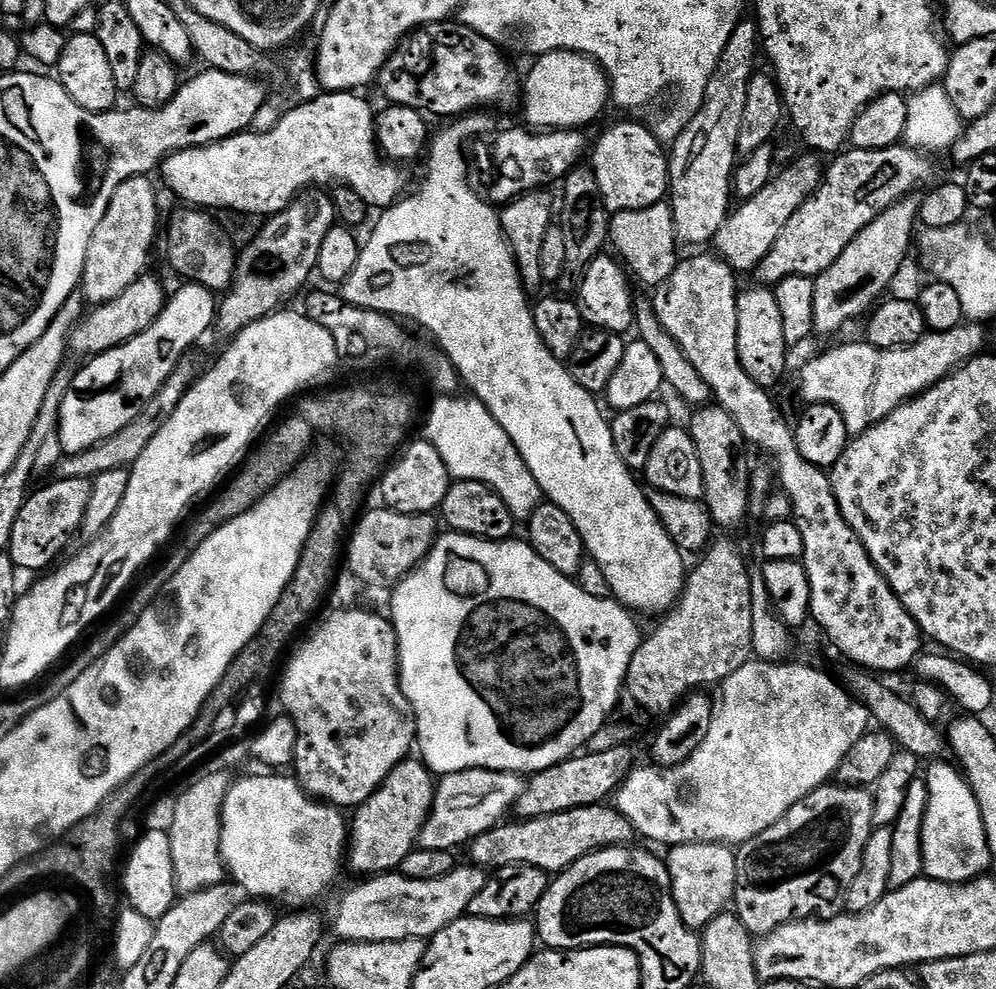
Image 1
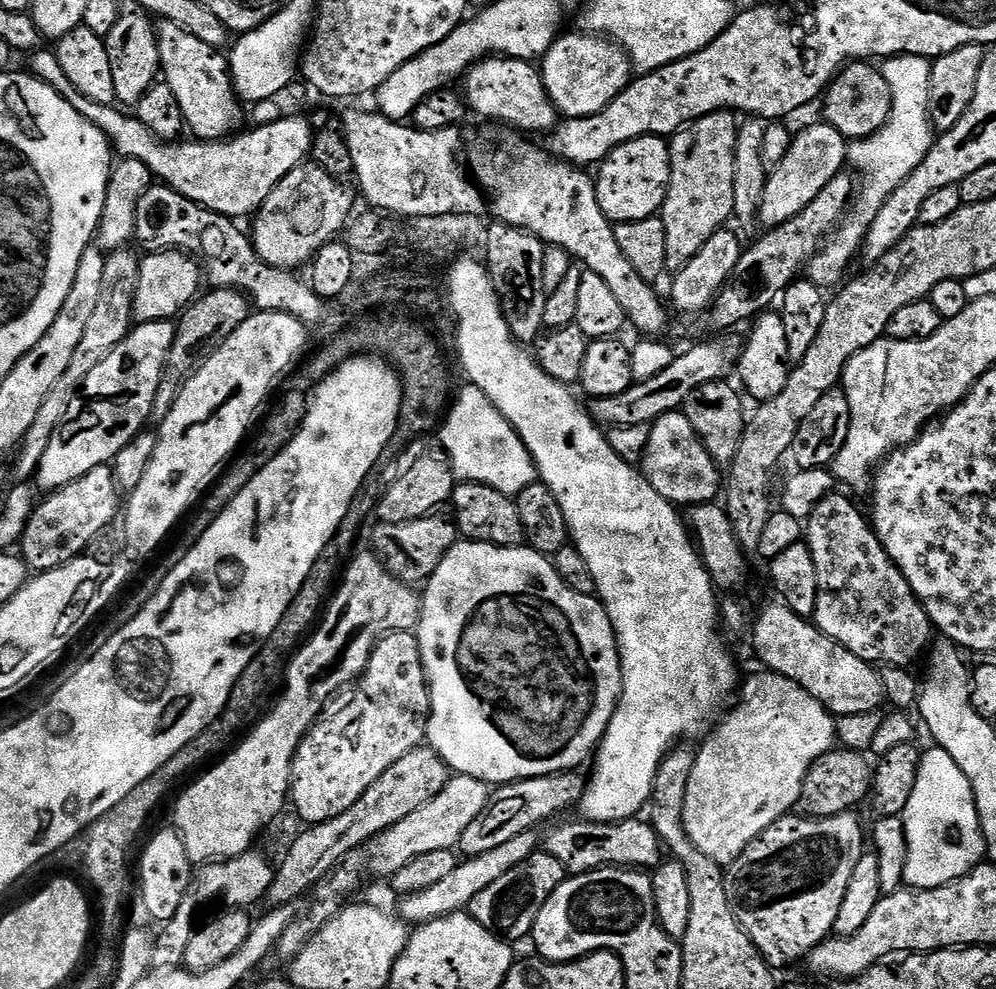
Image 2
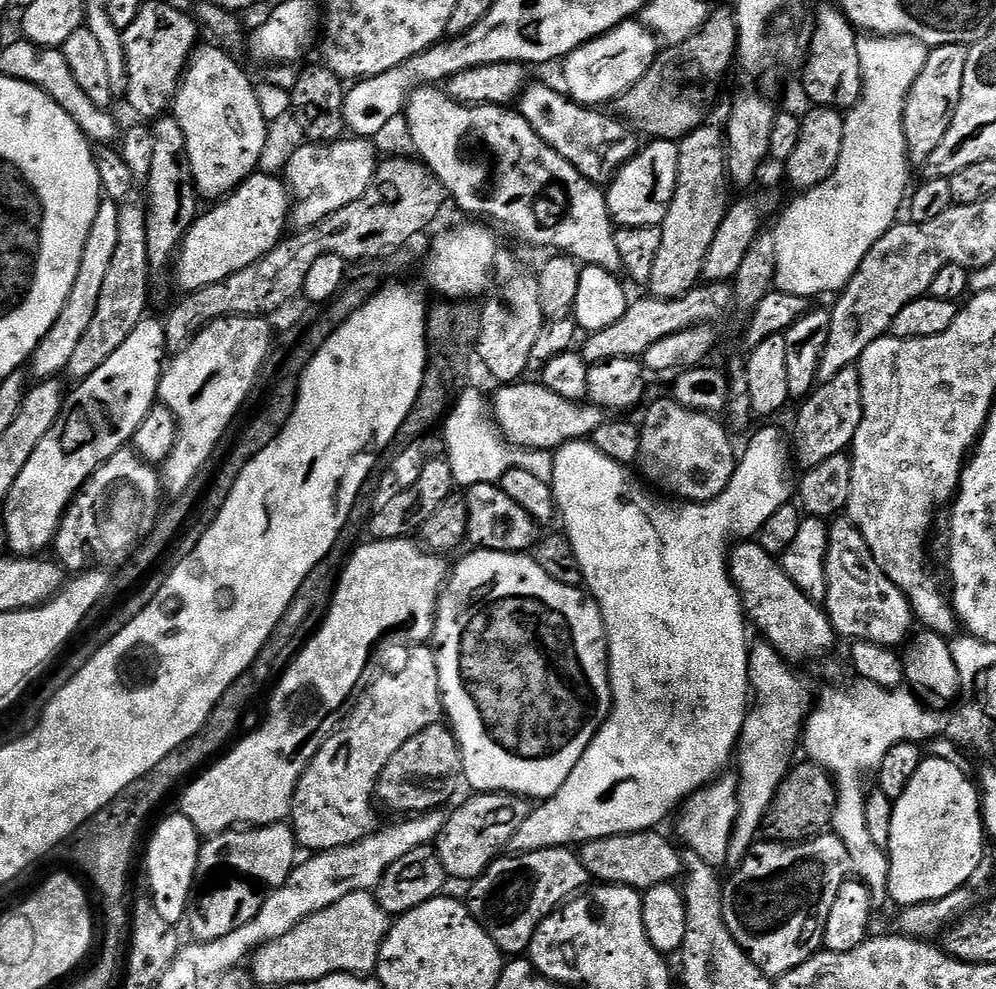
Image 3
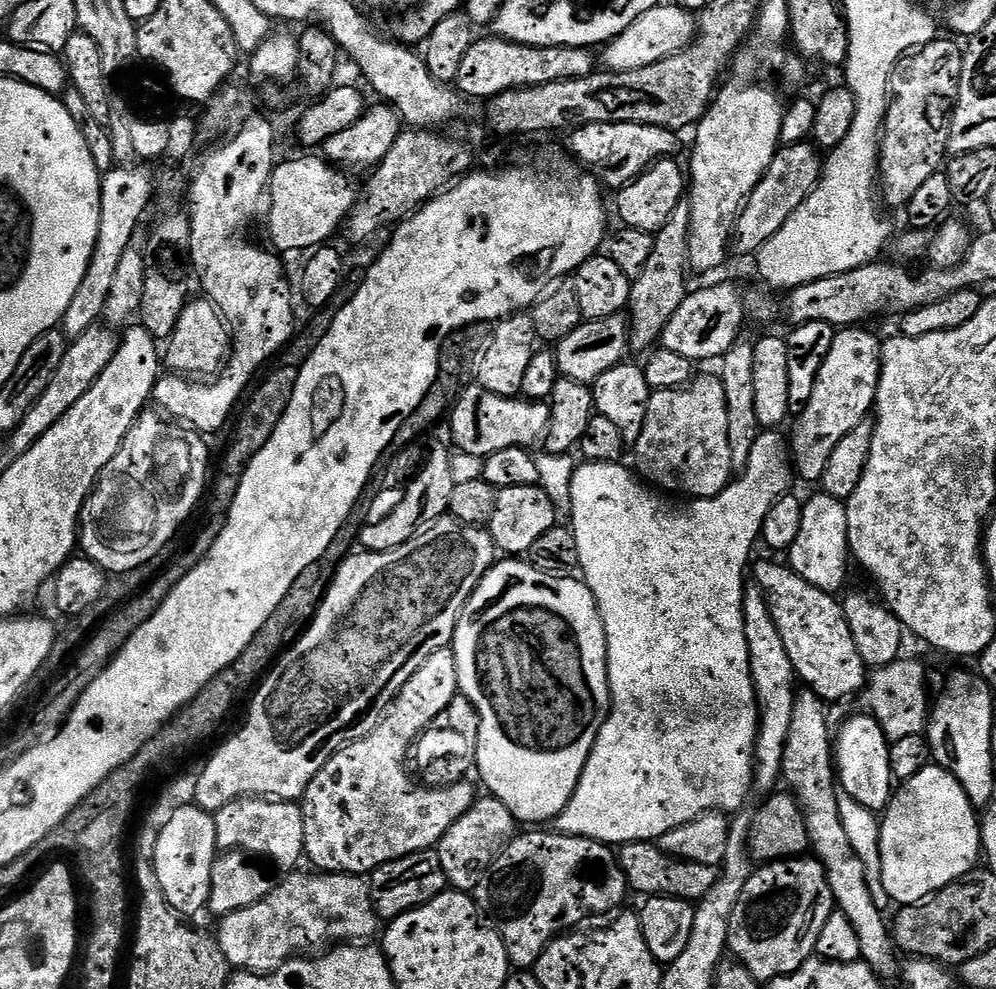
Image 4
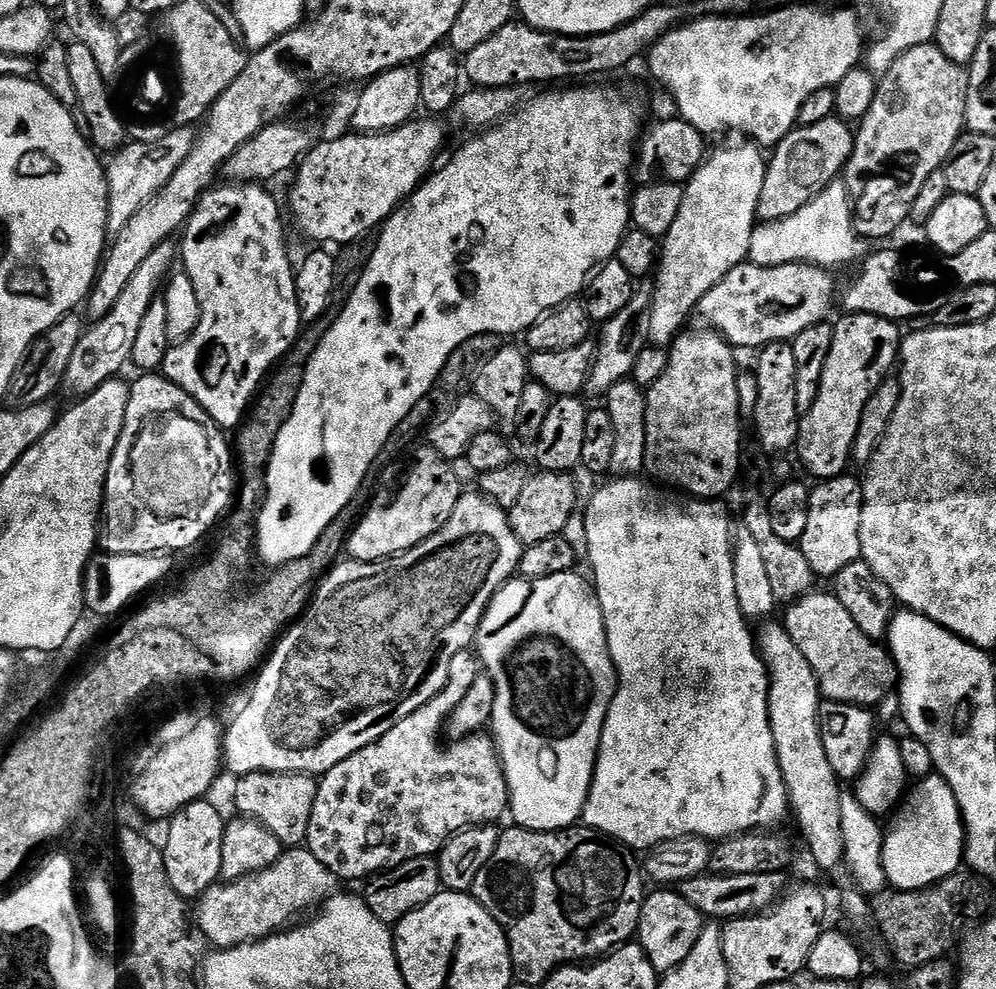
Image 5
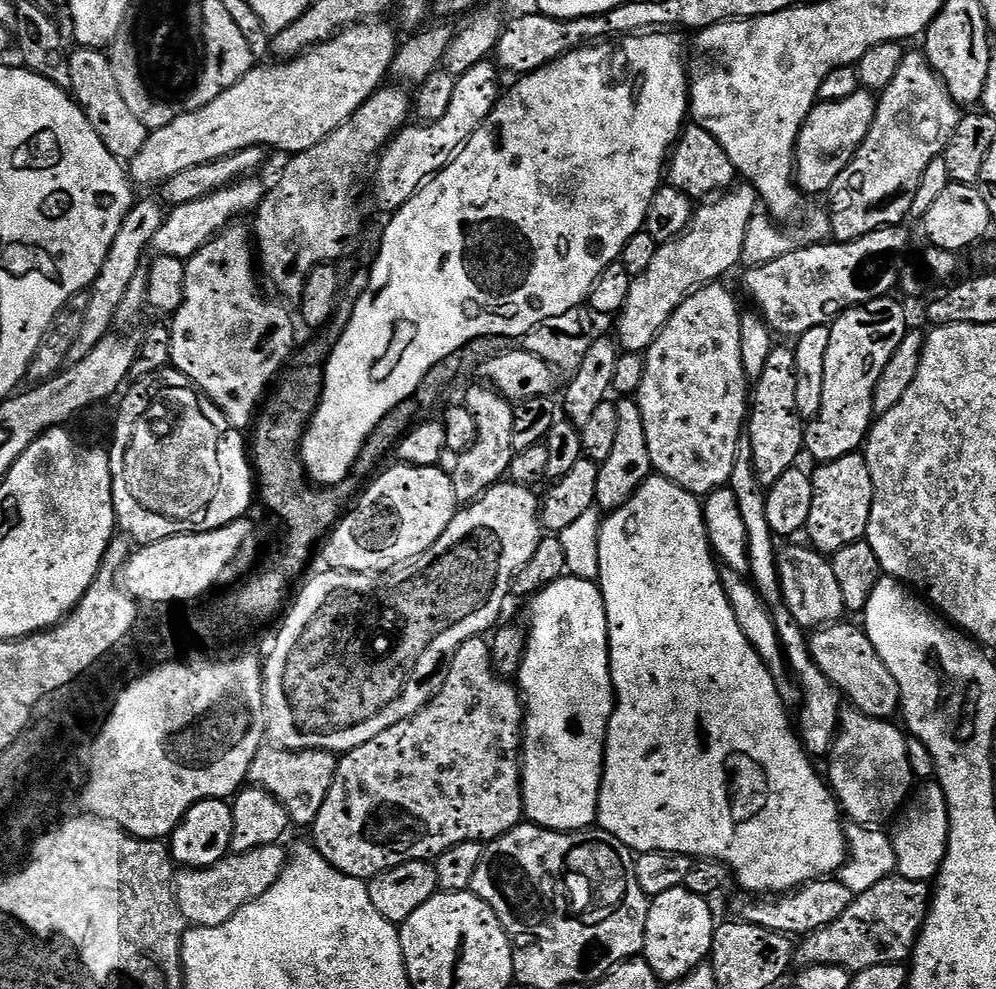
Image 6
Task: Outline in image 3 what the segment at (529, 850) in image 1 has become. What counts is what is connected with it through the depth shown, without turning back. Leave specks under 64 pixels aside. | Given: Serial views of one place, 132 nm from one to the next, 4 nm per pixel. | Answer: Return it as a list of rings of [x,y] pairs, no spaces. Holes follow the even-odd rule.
[[[649,830],[587,840],[579,845],[578,855],[593,881],[601,885],[626,884],[629,888],[647,890],[681,879],[684,862],[681,849],[677,848],[660,833],[660,830]]]

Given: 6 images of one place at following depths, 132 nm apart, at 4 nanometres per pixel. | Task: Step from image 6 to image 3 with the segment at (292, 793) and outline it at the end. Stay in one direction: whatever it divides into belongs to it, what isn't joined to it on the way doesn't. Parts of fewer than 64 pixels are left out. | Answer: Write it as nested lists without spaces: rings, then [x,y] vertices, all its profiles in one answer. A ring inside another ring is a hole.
[[[287,823],[244,826],[239,830],[219,832],[201,843],[198,873],[206,874],[216,872],[219,868],[233,868],[241,877],[251,878],[253,881],[261,880],[256,881],[261,885],[268,884],[269,889],[281,888],[298,863],[296,852],[298,853],[296,833]]]

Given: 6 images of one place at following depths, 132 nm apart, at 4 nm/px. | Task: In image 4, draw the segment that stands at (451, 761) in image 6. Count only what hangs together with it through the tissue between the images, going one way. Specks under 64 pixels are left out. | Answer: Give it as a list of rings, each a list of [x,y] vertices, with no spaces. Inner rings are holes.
[[[451,647],[434,650],[434,654],[430,654],[430,658],[426,658],[426,662],[422,662],[422,666],[418,666],[418,670],[414,670],[410,682],[406,682],[406,686],[402,686],[402,690],[396,696],[394,703],[387,709],[386,715],[381,719],[380,725],[374,730],[370,730],[370,734],[358,738],[352,744],[347,744],[345,748],[339,748],[328,759],[326,766],[322,766],[322,770],[318,770],[318,774],[310,782],[310,786],[304,791],[302,797],[302,807],[304,809],[304,854],[307,863],[312,863],[311,867],[313,869],[319,870],[324,874],[330,872],[371,874],[375,868],[381,868],[386,862],[394,862],[398,858],[406,858],[415,852],[426,852],[435,849],[446,834],[446,830],[450,830],[450,826],[454,826],[454,822],[458,822],[458,818],[462,818],[462,814],[466,814],[466,810],[470,810],[470,806],[476,803],[478,793],[476,793],[475,786],[468,784],[469,782],[449,784],[447,788],[429,788],[427,786],[412,788],[412,780],[408,777],[407,770],[404,769],[404,759],[407,756],[409,759],[410,756],[410,745],[433,720],[443,717],[444,713],[448,711],[450,702],[456,697],[459,690],[460,687],[456,678],[456,667],[454,666]]]

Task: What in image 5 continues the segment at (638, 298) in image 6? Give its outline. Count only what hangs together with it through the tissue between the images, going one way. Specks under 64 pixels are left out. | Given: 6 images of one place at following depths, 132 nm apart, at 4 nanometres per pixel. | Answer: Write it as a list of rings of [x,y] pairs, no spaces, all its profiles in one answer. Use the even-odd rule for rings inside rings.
[[[755,143],[736,144],[733,148],[720,148],[717,152],[707,153],[704,165],[696,171],[684,185],[682,206],[674,226],[662,238],[662,247],[658,252],[658,267],[654,272],[652,289],[652,309],[650,310],[649,341],[656,346],[668,346],[685,331],[688,315],[699,309],[702,298],[730,274],[739,264],[748,260],[750,238],[758,223],[756,207],[758,198],[762,198],[762,186],[766,178],[766,156]]]

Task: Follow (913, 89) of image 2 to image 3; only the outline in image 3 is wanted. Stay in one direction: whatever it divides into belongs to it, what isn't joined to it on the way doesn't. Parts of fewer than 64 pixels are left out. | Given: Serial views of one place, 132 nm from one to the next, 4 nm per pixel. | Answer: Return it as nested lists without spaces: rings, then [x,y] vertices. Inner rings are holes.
[[[860,36],[858,62],[862,62],[864,89],[859,102],[847,109],[838,166],[830,174],[830,178],[826,178],[826,182],[797,195],[800,197],[781,214],[780,221],[774,225],[778,255],[775,258],[773,287],[777,291],[798,294],[807,300],[812,296],[824,293],[833,295],[843,291],[857,272],[858,266],[865,260],[866,254],[897,223],[899,216],[896,215],[899,212],[901,215],[906,204],[912,170],[908,143],[905,141],[904,107],[918,74],[922,74],[922,66],[926,66],[929,51],[929,45],[909,36]]]

